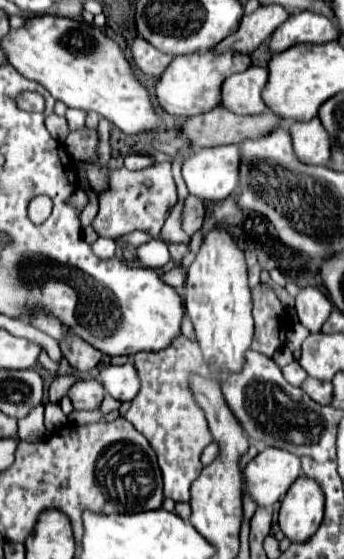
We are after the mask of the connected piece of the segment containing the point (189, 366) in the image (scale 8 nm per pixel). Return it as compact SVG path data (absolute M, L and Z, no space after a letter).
M185 336L175 338L165 350L139 352L133 356L133 360L141 376L141 390L131 400L131 408L127 410L125 418L149 440L151 448L155 450L163 474L165 496L175 502L189 502L189 488L203 468L199 456L203 448L213 442L213 436L207 428L203 410L191 396L187 376L191 376L191 372L199 372L201 376L217 382L221 382L221 376L211 376L211 368L207 368L199 344L187 340Z

